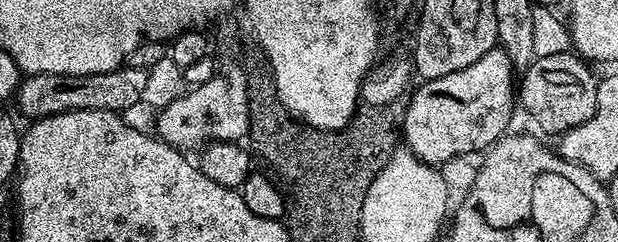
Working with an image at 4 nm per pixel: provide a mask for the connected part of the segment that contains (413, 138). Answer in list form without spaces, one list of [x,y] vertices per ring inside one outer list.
[[[501,47],[486,51],[486,55],[478,59],[478,63],[470,63],[470,67],[462,67],[462,71],[450,71],[450,75],[424,81],[421,86],[420,90],[417,88],[411,94],[408,110],[404,112],[402,141],[425,165],[444,167],[451,157],[464,157],[467,153],[476,152],[479,154],[509,132],[512,108],[516,109],[518,105],[518,73],[513,68],[510,55]]]

